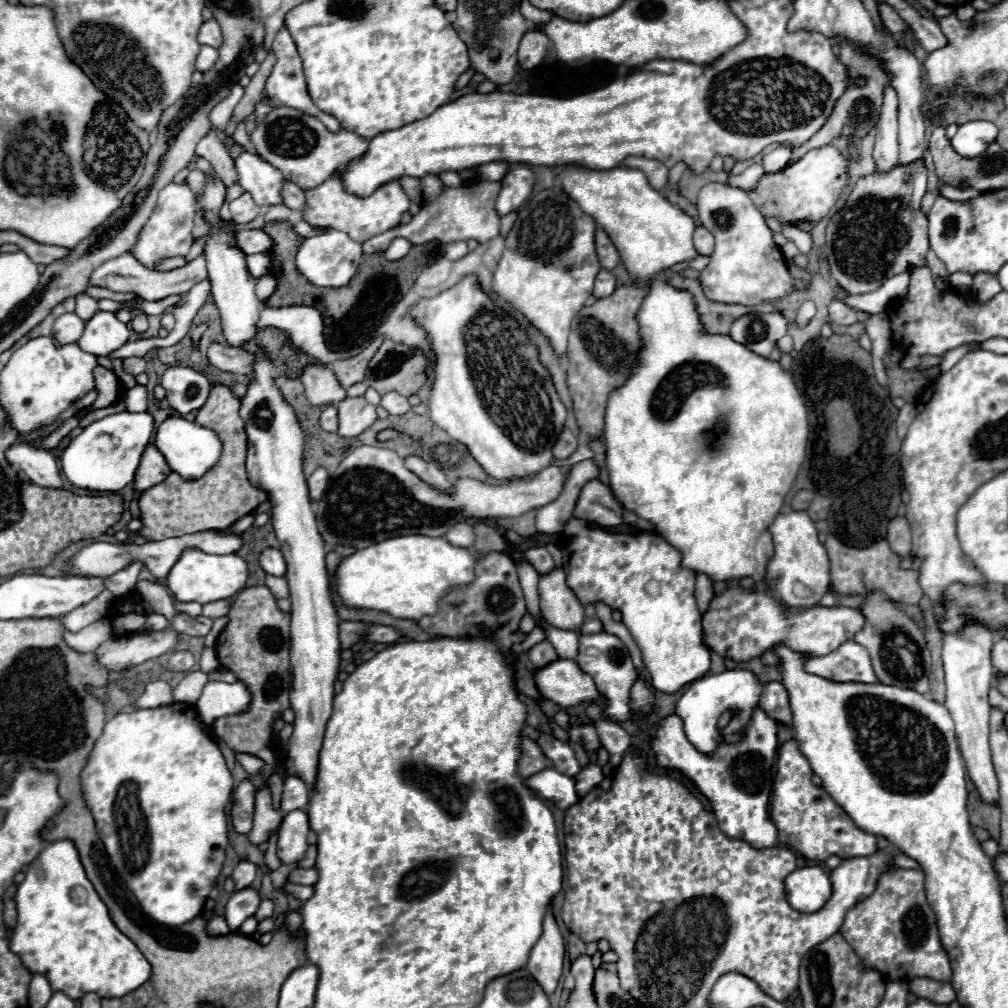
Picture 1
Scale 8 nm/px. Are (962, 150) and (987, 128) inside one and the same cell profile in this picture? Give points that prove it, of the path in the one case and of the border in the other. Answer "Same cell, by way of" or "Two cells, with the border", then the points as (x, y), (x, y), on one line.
Same cell, by way of (970, 139)

